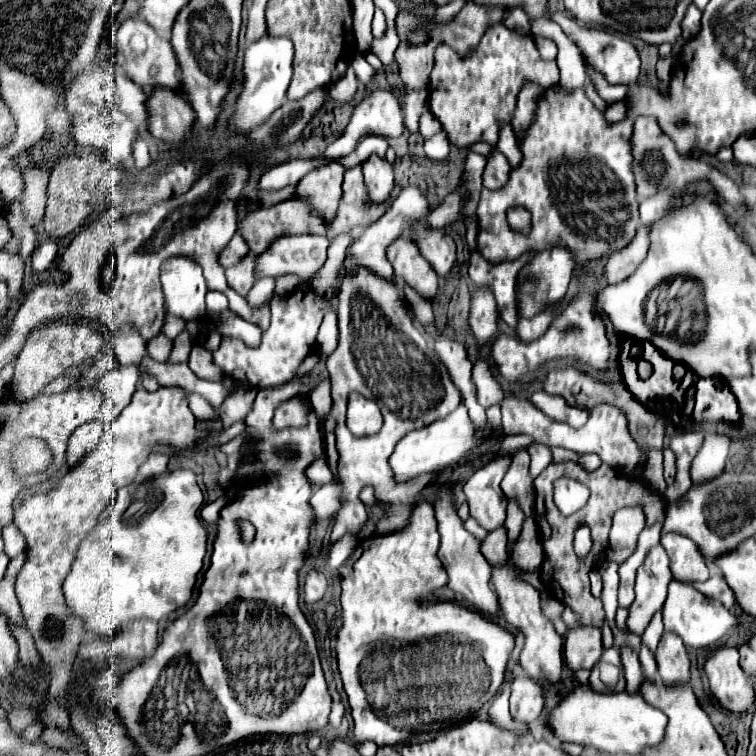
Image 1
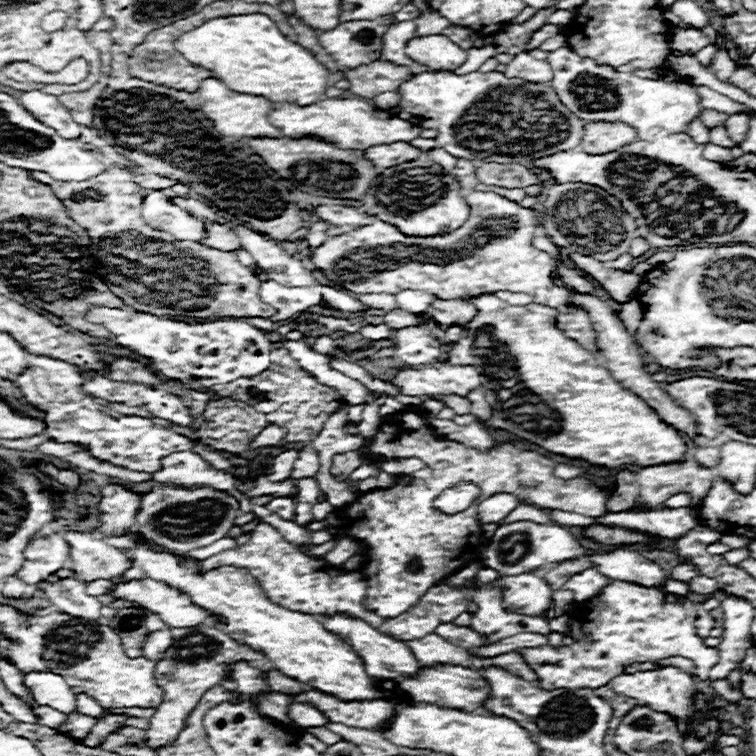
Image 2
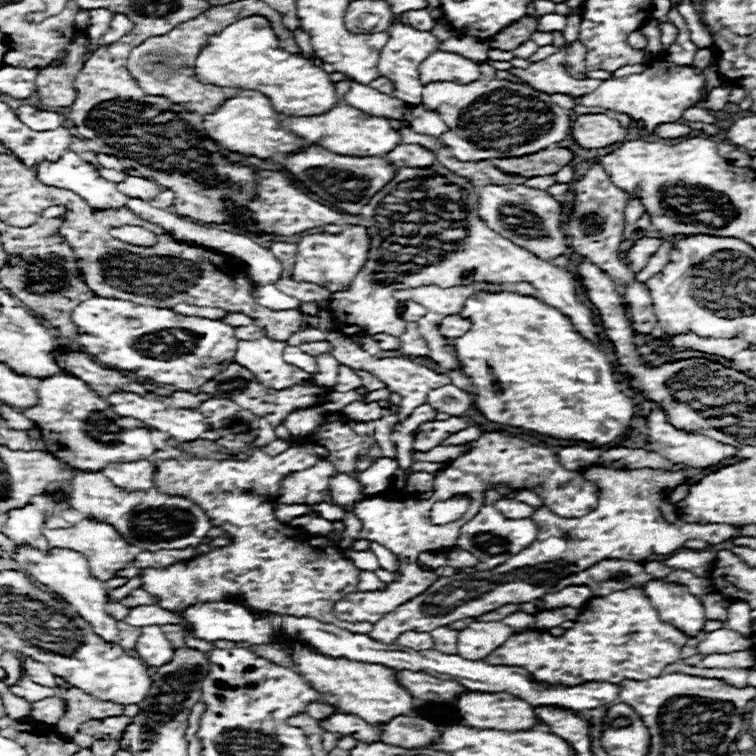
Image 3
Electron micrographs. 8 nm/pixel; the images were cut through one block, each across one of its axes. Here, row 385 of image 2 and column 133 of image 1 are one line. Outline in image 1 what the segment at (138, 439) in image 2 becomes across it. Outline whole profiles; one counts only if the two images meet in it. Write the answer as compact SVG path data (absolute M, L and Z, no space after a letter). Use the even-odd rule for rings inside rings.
M128 18L120 24L120 28L114 32L114 52L116 52L116 62L120 68L126 70L126 76L140 84L144 90L152 90L152 88L172 88L172 90L180 90L180 80L176 76L178 70L178 62L176 56L172 52L172 46L168 40L162 40L156 30L146 24L140 18Z

